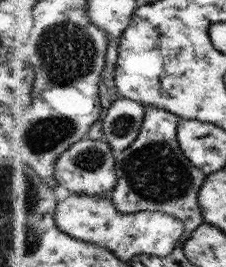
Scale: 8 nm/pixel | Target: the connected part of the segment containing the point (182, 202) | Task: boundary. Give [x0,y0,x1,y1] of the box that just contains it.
[110,107,209,239]

